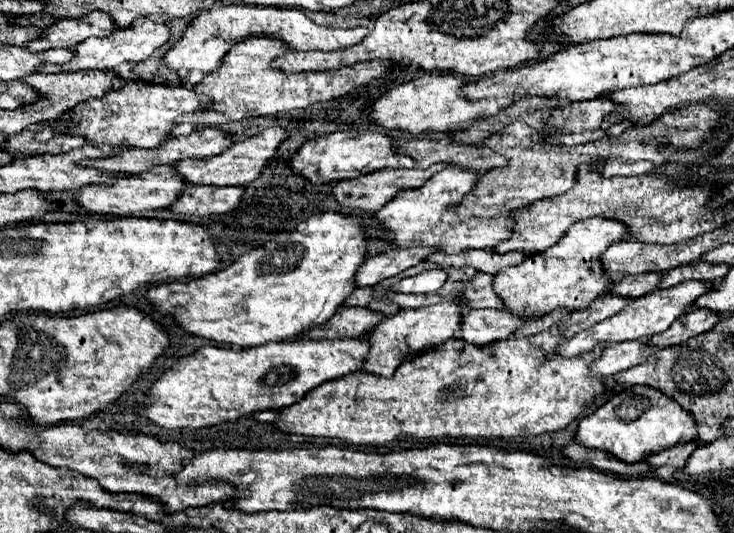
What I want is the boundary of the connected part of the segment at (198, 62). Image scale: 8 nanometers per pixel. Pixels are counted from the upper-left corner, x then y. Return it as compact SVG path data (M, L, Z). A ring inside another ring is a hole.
M215 6L209 10L201 10L199 16L195 16L189 26L185 28L183 36L171 46L171 50L163 56L163 64L169 70L175 72L189 72L189 70L201 70L211 72L217 70L223 62L223 56L231 50L233 44L251 38L273 38L283 42L287 48L293 48L295 52L307 52L307 50L321 50L321 52L333 52L341 48L349 48L357 42L361 42L367 36L367 28L327 28L317 26L309 16L301 10L291 8L257 8L257 6Z

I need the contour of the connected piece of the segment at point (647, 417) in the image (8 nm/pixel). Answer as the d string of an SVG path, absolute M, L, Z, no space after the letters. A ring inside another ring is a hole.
M633 386L613 394L591 416L581 418L575 434L577 444L609 452L627 464L641 462L655 452L673 448L677 444L687 444L695 438L697 428L693 416L687 410L683 410L673 398L667 398L665 394L649 386Z

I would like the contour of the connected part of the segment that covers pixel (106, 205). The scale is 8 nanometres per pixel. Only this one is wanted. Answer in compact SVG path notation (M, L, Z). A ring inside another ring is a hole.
M155 166L141 176L121 176L107 186L85 186L75 194L79 206L91 214L111 214L111 216L135 216L139 212L169 208L179 192L183 190L183 178L171 166Z

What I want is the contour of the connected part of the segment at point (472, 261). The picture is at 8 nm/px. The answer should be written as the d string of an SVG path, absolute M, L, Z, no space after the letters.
M465 250L461 254L455 256L447 256L443 252L433 252L425 258L427 262L433 262L437 266L471 266L477 272L485 272L485 274L497 274L501 268L505 266L515 266L521 264L525 260L523 252L507 252L507 254L495 254L489 250Z

